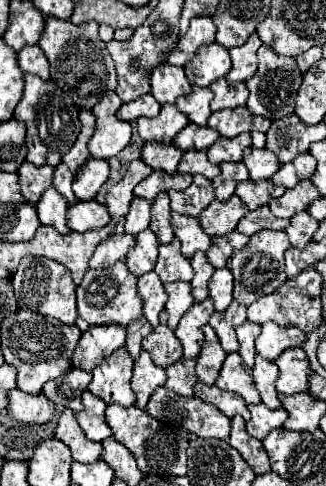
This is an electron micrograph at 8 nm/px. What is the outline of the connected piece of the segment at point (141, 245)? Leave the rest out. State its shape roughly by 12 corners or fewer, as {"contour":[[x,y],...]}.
{"contour":[[148,228],[126,254],[134,276],[150,272],[158,258],[158,240]]}

